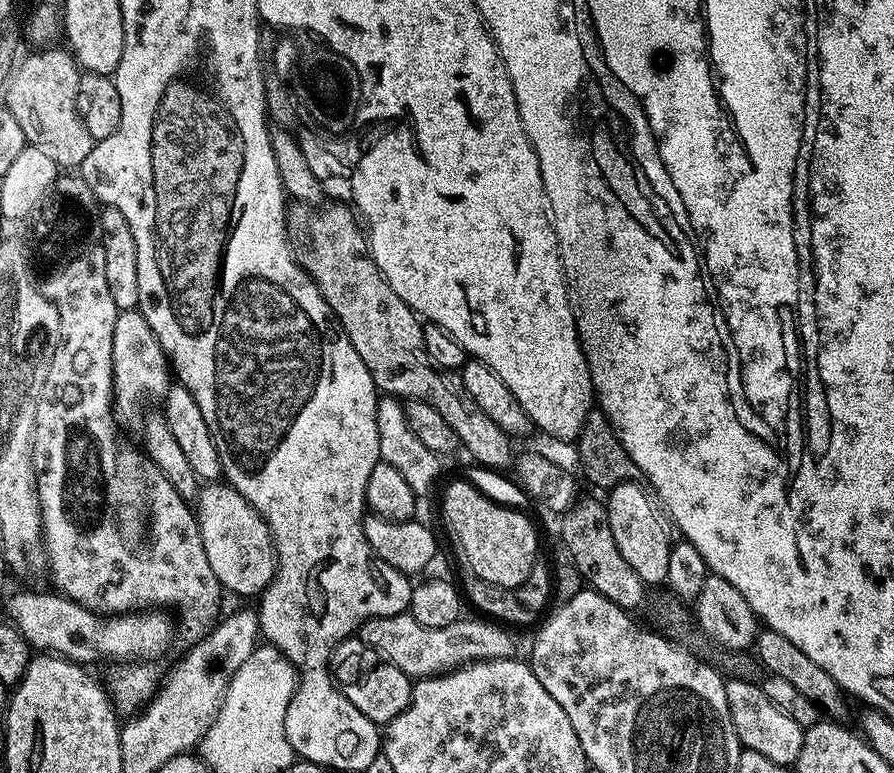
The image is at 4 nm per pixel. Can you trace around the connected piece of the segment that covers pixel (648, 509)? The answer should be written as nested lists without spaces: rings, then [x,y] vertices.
[[[636,482],[617,483],[613,487],[616,489],[609,494],[608,500],[606,499],[610,534],[614,536],[614,546],[618,548],[618,554],[622,554],[626,566],[630,566],[634,574],[638,574],[638,578],[644,585],[663,585],[668,579],[672,544],[670,539],[668,540],[668,532],[664,529],[663,522],[660,521],[661,513],[653,497],[647,491],[644,493],[638,485],[639,483]]]

